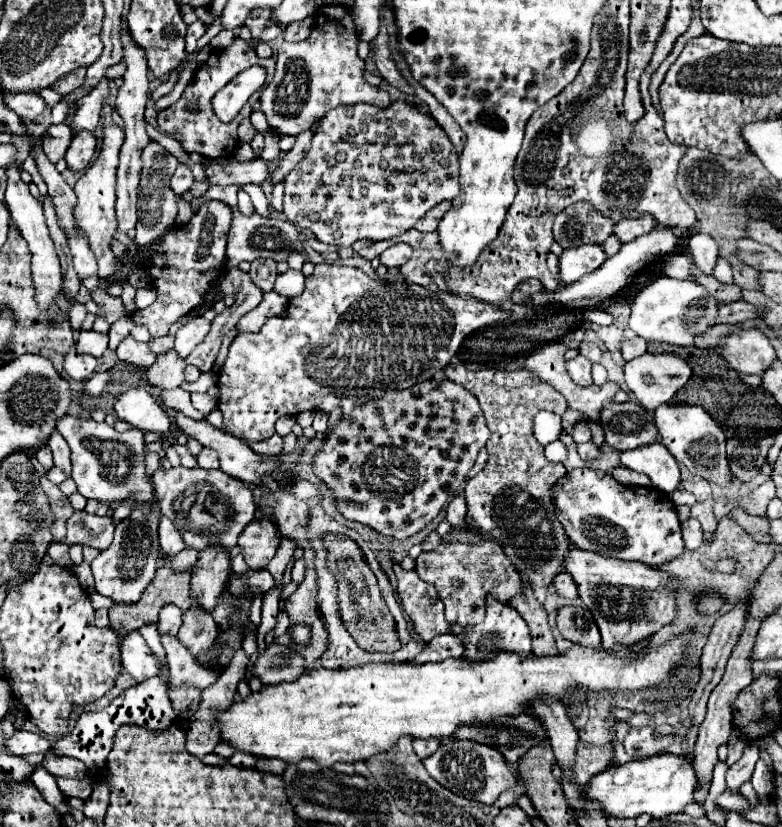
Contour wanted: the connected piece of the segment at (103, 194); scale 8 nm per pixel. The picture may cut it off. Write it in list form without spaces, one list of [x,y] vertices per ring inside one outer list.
[[[108,124],[104,128],[104,138],[102,138],[102,148],[98,158],[92,162],[92,166],[88,168],[88,172],[84,172],[84,176],[76,182],[74,192],[78,196],[76,202],[76,222],[78,228],[88,234],[90,240],[90,248],[95,255],[98,264],[98,277],[102,280],[114,280],[114,254],[110,252],[108,244],[112,240],[112,234],[116,232],[116,212],[114,212],[114,184],[116,184],[116,164],[118,164],[118,152],[120,146],[124,142],[124,130],[118,124]]]

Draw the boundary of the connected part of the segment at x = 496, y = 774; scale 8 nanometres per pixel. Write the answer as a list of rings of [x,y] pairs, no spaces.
[[[444,740],[444,744],[440,744],[440,748],[424,760],[424,768],[436,782],[440,782],[450,792],[482,804],[492,804],[504,790],[516,786],[516,780],[504,756],[500,756],[496,748],[488,748],[472,740]]]

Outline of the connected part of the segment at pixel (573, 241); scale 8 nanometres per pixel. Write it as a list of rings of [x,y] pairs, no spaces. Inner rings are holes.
[[[578,202],[562,210],[554,220],[554,240],[562,248],[602,244],[612,234],[614,222],[598,214],[590,204]]]

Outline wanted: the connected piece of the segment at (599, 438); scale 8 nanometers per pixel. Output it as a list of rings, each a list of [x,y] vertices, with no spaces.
[[[582,415],[580,417],[580,420],[584,420],[586,424],[588,424],[589,429],[591,430],[592,434],[592,442],[596,444],[599,447],[602,447],[603,442],[605,440],[604,438],[604,431],[602,430],[602,426],[600,424],[593,422],[585,415]]]

